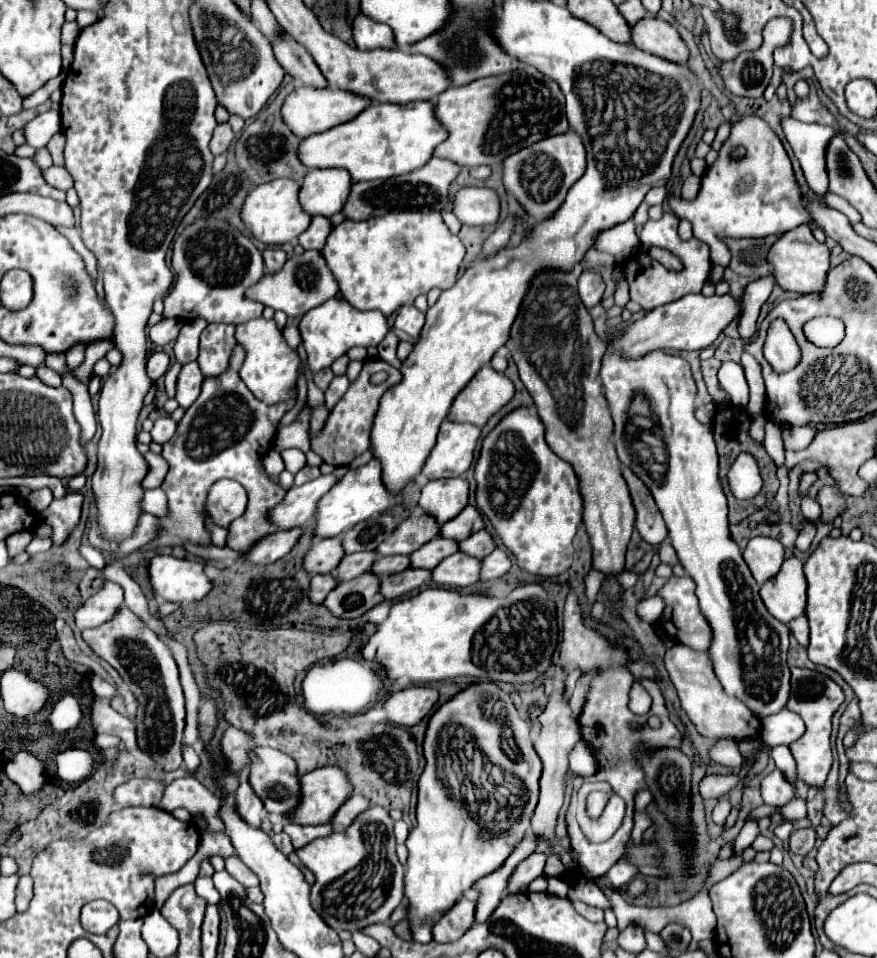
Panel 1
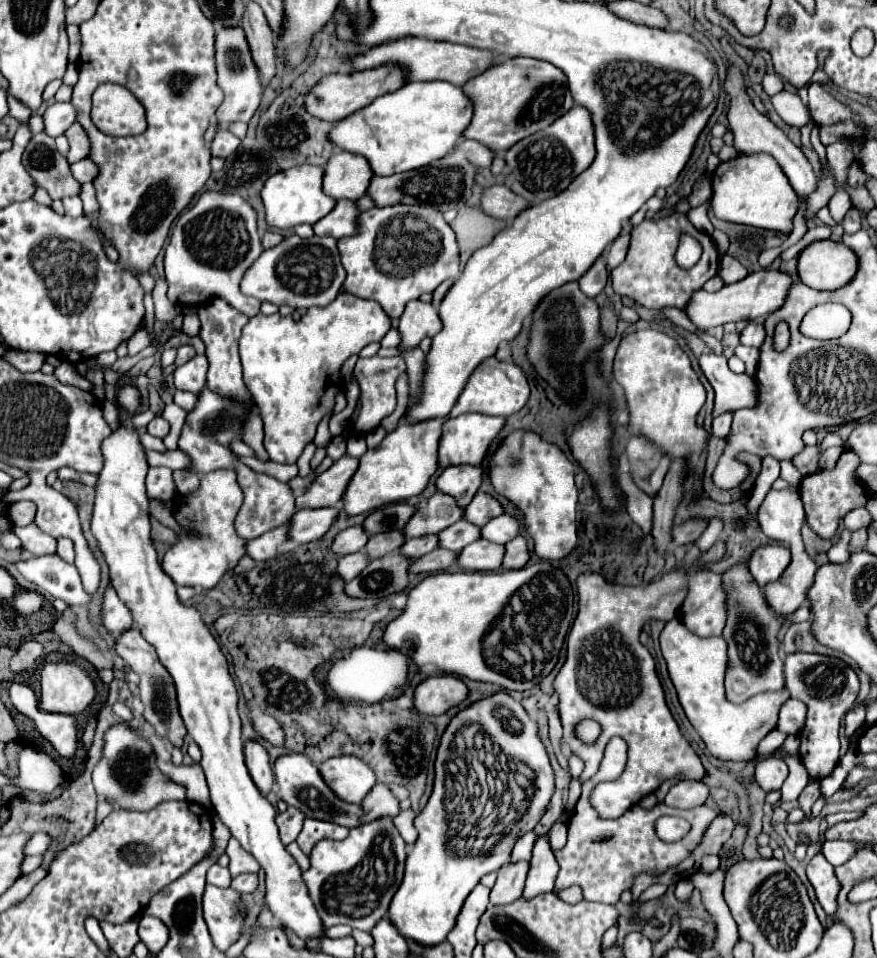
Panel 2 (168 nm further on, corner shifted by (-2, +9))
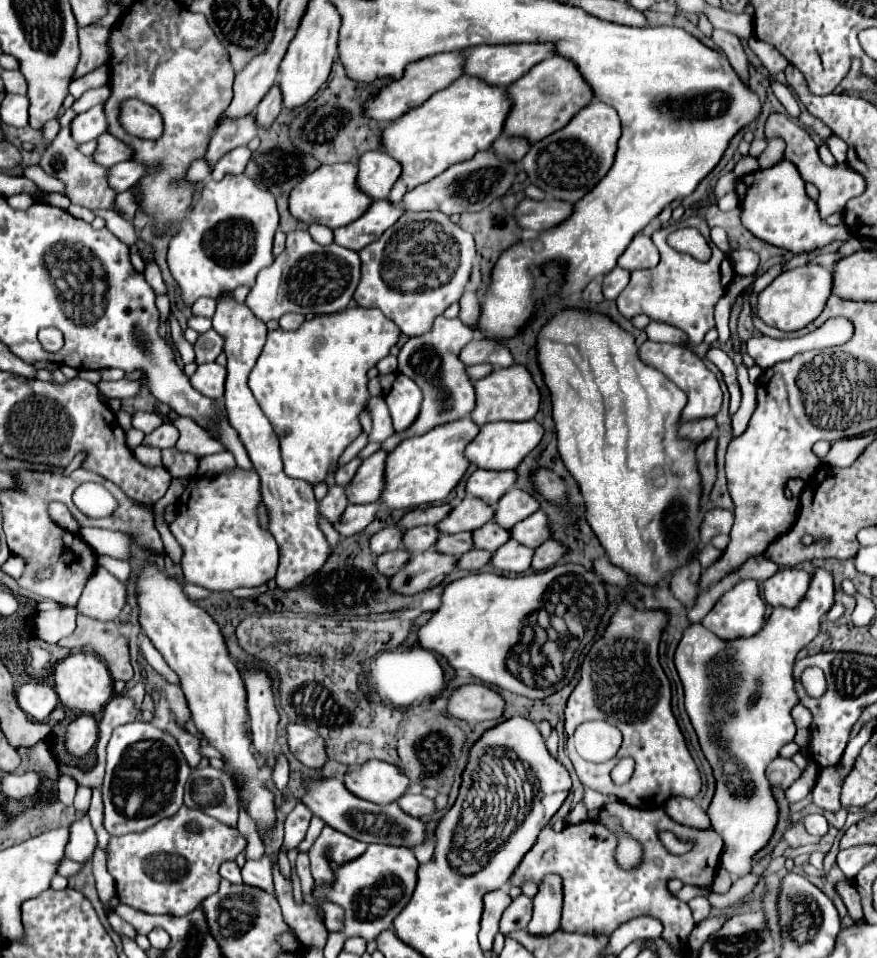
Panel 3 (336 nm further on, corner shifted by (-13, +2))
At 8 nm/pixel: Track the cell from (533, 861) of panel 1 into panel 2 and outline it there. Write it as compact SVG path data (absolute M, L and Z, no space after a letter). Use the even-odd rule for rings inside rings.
M527 862L505 864L499 870L497 884L491 890L491 904L511 904L523 894L527 878Z

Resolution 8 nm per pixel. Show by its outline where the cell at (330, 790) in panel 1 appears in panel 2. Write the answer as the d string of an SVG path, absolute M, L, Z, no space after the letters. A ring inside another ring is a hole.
M359 756L329 758L319 766L319 772L327 786L347 802L361 802L377 782L371 766Z

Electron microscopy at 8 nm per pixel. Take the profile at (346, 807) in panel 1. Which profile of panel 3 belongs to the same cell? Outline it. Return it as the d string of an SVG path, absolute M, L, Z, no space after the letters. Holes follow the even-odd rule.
M406 793L402 795L402 799L398 799L398 805L402 807L402 811L406 811L406 815L414 815L416 819L422 819L434 811L434 801L424 795Z

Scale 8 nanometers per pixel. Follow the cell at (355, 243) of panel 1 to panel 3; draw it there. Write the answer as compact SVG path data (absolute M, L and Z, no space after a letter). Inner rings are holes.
M406 211L394 227L360 251L362 277L354 293L360 307L376 307L408 337L430 331L434 317L456 303L474 267L474 237L438 211Z

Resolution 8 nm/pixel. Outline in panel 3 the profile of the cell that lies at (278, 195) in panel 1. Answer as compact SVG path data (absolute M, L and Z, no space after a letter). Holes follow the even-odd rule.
M350 163L320 165L316 171L306 175L306 179L302 179L302 183L298 183L298 187L294 187L294 191L290 193L288 209L292 217L302 221L304 225L318 223L330 229L348 225L354 219L358 219L372 201L366 195L362 195L362 191L358 191L356 173L358 173L356 165Z

